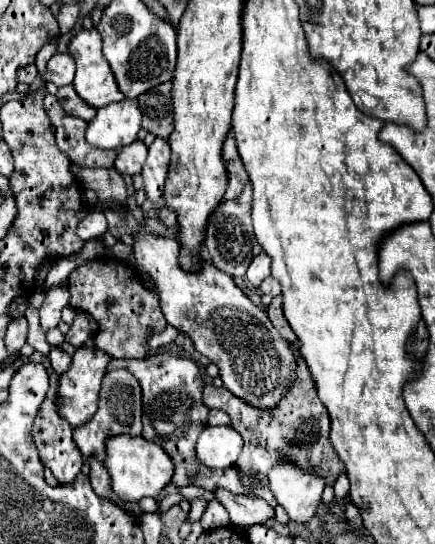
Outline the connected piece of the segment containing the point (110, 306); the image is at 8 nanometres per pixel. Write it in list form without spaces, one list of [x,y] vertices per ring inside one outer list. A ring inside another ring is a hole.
[[[99,257],[81,263],[67,277],[67,289],[71,293],[69,305],[89,313],[99,323],[95,345],[111,357],[143,359],[147,355],[145,341],[151,331],[161,331],[167,325],[159,309],[159,295],[143,285],[141,275],[129,263],[113,257]]]

